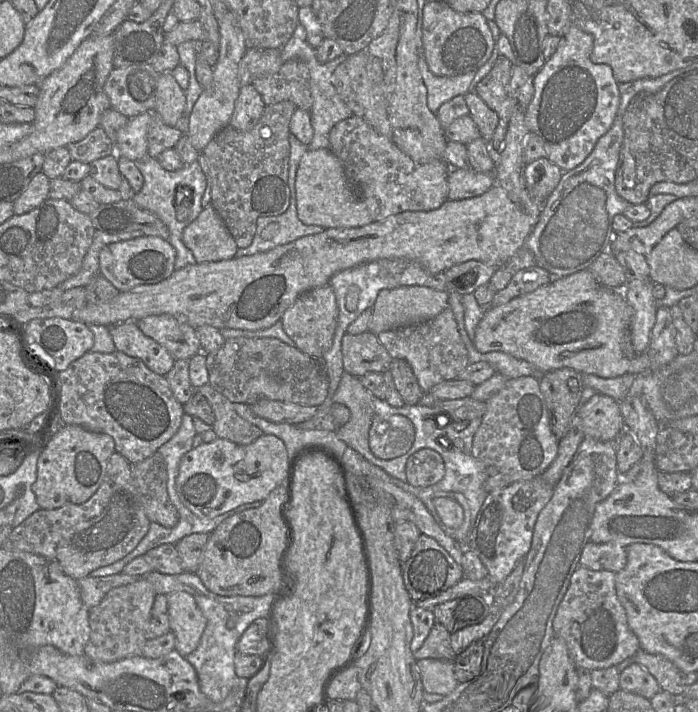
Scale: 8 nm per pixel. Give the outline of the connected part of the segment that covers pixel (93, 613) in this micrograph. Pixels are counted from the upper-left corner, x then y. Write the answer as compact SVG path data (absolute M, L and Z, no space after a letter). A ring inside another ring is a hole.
M145 579L110 590L98 605L89 610L91 633L84 655L105 663L142 656L155 597L152 584Z

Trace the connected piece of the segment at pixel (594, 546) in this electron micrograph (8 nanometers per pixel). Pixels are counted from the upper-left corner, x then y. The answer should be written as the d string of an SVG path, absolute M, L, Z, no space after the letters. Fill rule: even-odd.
M588 542L581 554L579 564L591 570L619 572L627 563L626 546L614 542Z

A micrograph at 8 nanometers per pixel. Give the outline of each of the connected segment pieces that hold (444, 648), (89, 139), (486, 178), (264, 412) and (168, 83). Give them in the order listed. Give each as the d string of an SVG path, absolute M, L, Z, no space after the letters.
M437 621L425 639L423 645L413 653L415 660L449 660L454 653L452 628Z
M97 126L85 138L67 147L72 160L84 163L91 163L107 155L116 154L115 144L101 126Z
M472 168L451 169L448 177L448 200L471 198L485 193L496 184L495 172L478 172Z
M259 399L250 405L252 412L263 419L274 423L298 425L310 420L318 410L316 406L304 406L269 399Z
M168 72L161 73L157 82L154 113L165 124L176 126L186 107L186 93L175 77Z

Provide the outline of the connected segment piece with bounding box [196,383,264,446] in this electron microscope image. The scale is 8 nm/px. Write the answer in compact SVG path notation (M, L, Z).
M209 383L196 389L210 403L215 422L212 429L220 439L239 446L247 446L261 437L262 430L243 419L234 409L234 403L215 390Z

